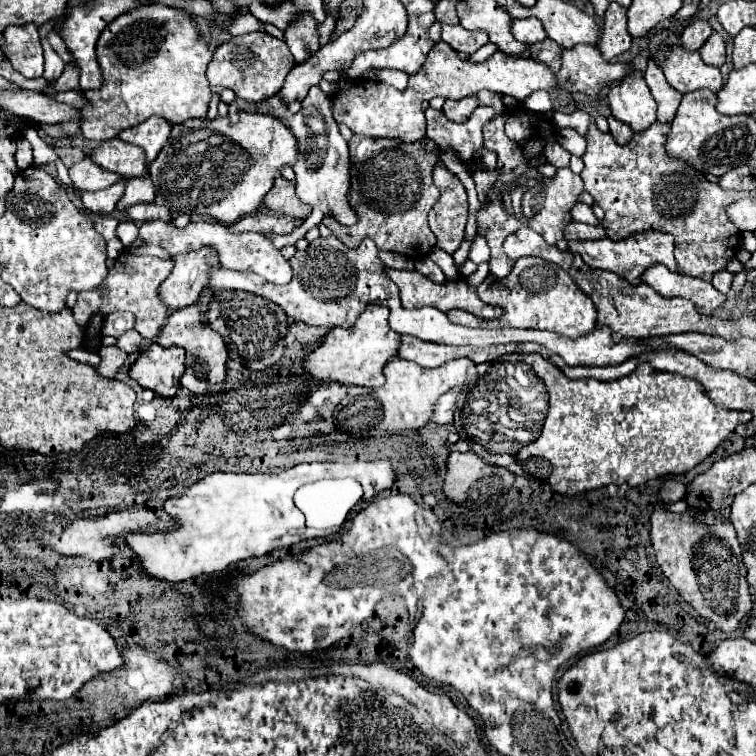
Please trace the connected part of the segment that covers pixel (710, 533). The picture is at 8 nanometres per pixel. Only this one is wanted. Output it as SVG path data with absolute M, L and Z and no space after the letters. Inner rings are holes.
M658 505L652 513L650 541L662 573L680 597L720 631L736 631L742 619L748 617L752 599L746 583L740 543L734 535L732 523L720 519L714 511L706 511L706 515L698 515L694 509L690 509L690 513L670 513Z

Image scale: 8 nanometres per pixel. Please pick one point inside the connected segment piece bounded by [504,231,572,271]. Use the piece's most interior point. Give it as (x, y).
(524, 243)

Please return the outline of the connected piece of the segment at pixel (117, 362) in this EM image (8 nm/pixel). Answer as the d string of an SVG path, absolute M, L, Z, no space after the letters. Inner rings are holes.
M116 345L114 347L102 347L100 349L100 365L96 365L96 371L98 371L98 375L102 375L102 377L108 377L108 379L112 379L112 375L118 371L118 367L126 361L126 353L124 351L120 351Z

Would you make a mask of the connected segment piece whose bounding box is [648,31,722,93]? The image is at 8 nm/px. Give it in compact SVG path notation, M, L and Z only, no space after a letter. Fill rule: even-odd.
M658 31L656 35L652 35L652 39L648 41L648 49L650 49L650 57L656 59L666 75L666 81L678 91L678 93L690 93L690 91L698 91L698 89L708 89L712 93L718 93L722 89L722 75L720 69L706 65L700 59L698 51L686 51L680 45L680 35L672 33L672 31Z

